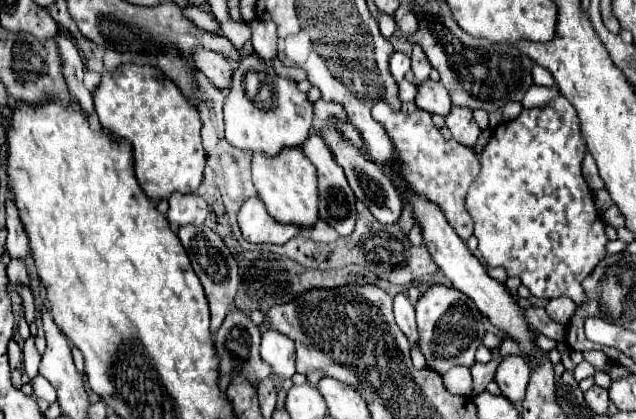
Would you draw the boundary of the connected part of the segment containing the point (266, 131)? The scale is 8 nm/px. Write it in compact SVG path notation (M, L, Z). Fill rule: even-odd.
M246 58L246 66L234 68L232 72L232 86L226 90L226 104L224 104L224 122L226 122L226 140L242 150L250 152L266 152L270 156L278 154L286 146L300 146L312 128L312 102L306 100L306 92L296 88L296 82L288 78L274 78L274 106L272 108L258 108L244 92L242 78L252 66L252 58Z

